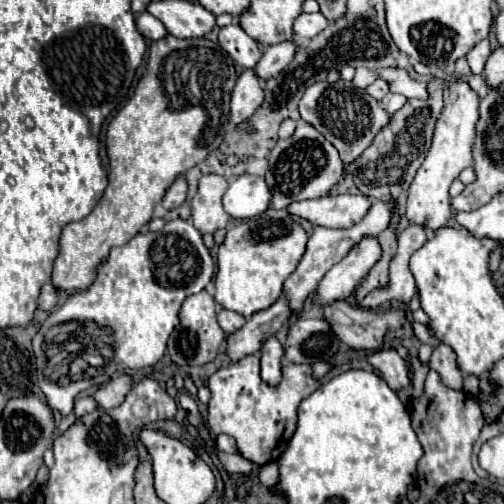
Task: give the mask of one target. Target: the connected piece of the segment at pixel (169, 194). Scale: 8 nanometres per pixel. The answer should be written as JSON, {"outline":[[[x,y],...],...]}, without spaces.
{"outline":[[[180,175],[180,177],[168,187],[168,191],[166,191],[164,199],[162,199],[164,209],[180,207],[180,205],[184,203],[184,199],[186,199],[186,191],[188,191],[188,187],[186,187],[186,177]]]}

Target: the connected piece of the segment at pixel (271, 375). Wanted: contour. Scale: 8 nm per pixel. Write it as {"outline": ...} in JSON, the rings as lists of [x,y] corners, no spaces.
{"outline":[[[270,337],[270,341],[262,341],[260,349],[260,367],[262,367],[262,379],[270,385],[276,385],[280,381],[280,365],[282,365],[282,345],[276,337]]]}

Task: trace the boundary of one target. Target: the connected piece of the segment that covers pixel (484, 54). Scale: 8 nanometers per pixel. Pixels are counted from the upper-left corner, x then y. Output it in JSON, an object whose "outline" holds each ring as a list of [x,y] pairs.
{"outline":[[[484,39],[484,41],[480,41],[480,43],[466,55],[472,73],[482,73],[482,71],[484,71],[484,65],[486,65],[488,55],[490,55],[490,41]]]}

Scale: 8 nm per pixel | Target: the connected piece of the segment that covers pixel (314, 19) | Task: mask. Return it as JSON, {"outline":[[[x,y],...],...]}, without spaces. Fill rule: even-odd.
{"outline":[[[300,13],[294,21],[294,33],[300,37],[314,37],[324,27],[328,27],[328,21],[322,13]]]}

